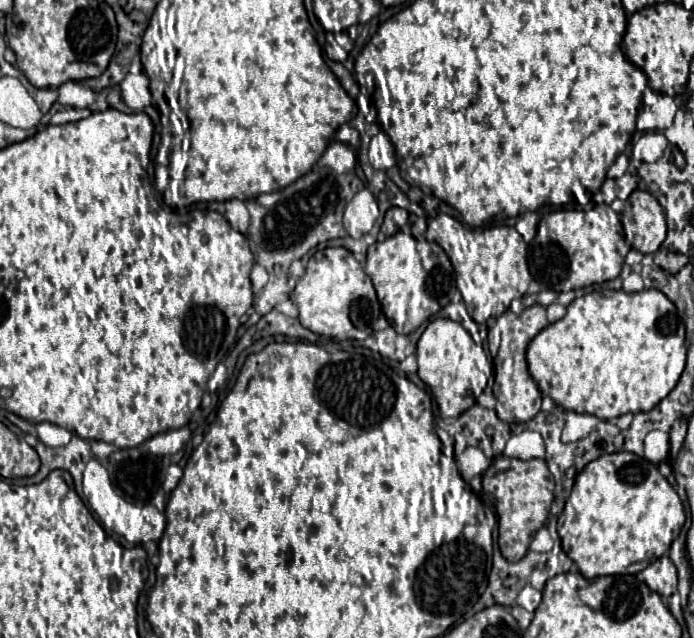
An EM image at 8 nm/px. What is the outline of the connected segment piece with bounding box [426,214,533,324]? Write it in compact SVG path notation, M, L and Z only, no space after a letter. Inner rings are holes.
M438 214L428 222L426 238L436 242L448 254L458 290L462 292L468 314L478 322L486 322L492 316L500 316L510 308L514 298L522 298L528 290L533 277L528 272L526 260L526 242L510 226L492 226L491 228L464 228L458 220L448 214Z

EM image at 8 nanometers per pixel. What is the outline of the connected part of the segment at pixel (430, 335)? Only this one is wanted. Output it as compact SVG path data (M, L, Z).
M434 318L418 340L418 376L430 388L438 402L442 418L458 418L470 406L476 404L478 396L486 388L488 376L492 374L492 364L481 344L476 344L472 336L462 328L462 324L448 318Z

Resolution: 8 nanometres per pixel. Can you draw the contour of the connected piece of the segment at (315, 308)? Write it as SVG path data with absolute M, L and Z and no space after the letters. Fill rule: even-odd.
M324 248L308 260L306 274L294 288L294 304L298 306L300 322L308 330L334 340L368 338L372 334L372 324L382 314L372 280L346 248Z

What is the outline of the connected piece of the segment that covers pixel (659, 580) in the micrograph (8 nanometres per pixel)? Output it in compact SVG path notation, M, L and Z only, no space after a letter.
M668 556L658 558L656 562L652 562L648 568L638 572L636 576L638 580L646 582L654 592L658 592L664 598L672 596L678 586L678 572Z

